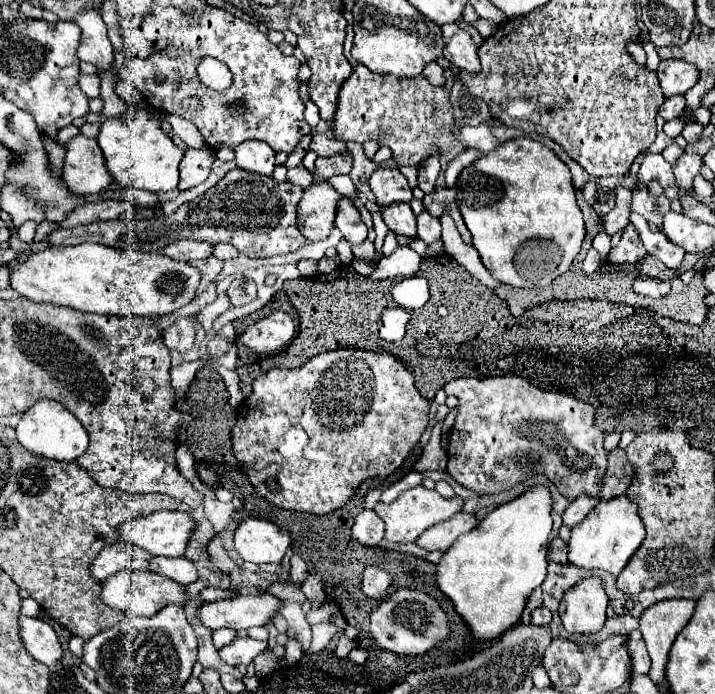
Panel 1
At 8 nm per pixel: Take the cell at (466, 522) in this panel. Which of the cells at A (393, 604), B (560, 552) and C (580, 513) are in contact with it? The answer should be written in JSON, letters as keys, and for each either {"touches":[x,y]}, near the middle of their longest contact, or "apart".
{"A":"apart","B":"apart","C":"apart"}

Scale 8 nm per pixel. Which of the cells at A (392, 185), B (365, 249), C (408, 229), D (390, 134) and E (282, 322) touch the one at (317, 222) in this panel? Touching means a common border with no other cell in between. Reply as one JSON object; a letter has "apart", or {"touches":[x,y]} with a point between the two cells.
{"A":"apart","B":"apart","C":"apart","D":"apart","E":"apart"}

